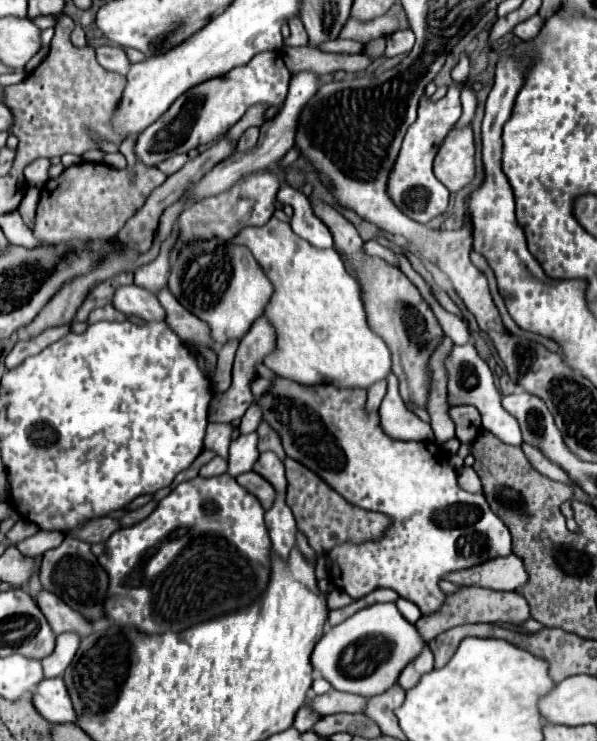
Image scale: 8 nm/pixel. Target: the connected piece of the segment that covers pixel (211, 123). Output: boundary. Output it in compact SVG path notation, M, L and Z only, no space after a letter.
M260 52L248 64L232 68L224 76L210 78L202 84L196 84L182 96L174 100L174 104L162 114L154 124L150 124L136 142L136 156L146 166L156 166L158 162L188 152L190 148L198 148L202 144L210 144L216 138L224 136L250 106L266 104L280 106L286 98L290 82L290 70L284 60L276 52Z

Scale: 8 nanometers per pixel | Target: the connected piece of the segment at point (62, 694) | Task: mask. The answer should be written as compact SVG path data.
M62 678L42 680L34 694L34 706L52 724L76 724L78 720Z

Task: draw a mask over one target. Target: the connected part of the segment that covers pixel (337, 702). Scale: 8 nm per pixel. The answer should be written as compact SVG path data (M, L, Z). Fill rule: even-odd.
M330 690L322 696L312 696L306 700L306 706L318 716L328 716L338 712L362 712L364 704L366 704L364 698L338 690Z

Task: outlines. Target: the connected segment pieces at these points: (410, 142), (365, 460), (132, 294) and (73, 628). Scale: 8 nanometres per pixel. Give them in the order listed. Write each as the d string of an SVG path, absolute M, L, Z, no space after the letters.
M456 82L448 88L448 94L438 102L430 98L422 98L418 106L418 120L408 128L402 150L390 170L386 192L394 200L400 212L408 214L412 220L420 224L428 224L432 218L440 216L448 208L448 188L434 176L432 162L442 144L442 136L460 120L462 104L460 104L460 86Z
M278 378L272 390L258 400L264 410L262 420L280 432L286 456L308 466L336 492L350 500L350 504L358 504L374 512L384 512L392 518L392 526L386 530L382 540L342 544L330 550L328 556L334 560L334 584L338 582L336 586L344 590L352 600L358 600L376 588L392 588L402 598L414 602L422 614L434 614L446 604L446 592L438 582L450 572L466 570L498 556L510 556L512 536L506 524L494 516L482 492L472 494L458 486L458 474L448 464L448 452L444 448L434 442L404 442L386 436L380 428L378 412L366 412L364 402L366 390L360 388L334 388L330 384L318 384L310 388L294 384L286 378Z
M136 284L118 286L112 298L112 306L116 310L122 310L124 314L132 314L142 320L164 320L166 318L166 312L162 310L160 302L148 290Z
M40 590L36 596L36 602L42 614L46 616L46 620L50 620L54 634L76 632L84 636L92 632L92 624L86 624L86 620L82 620L82 616L78 616L78 612L74 612L68 604L64 604L56 594L48 590Z

